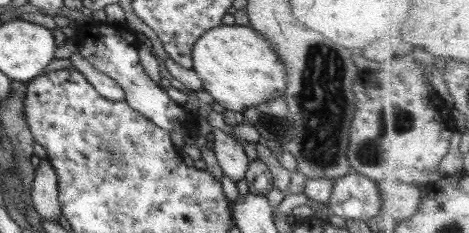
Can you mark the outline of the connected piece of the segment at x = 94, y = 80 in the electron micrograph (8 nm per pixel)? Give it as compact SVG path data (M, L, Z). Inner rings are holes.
M75 51L75 53L71 54L68 60L69 63L83 75L91 85L91 88L95 89L95 92L99 96L111 101L121 101L124 99L125 95L123 94L123 90L119 88L116 81L102 74L98 69L93 68L87 60L83 59L79 51Z

